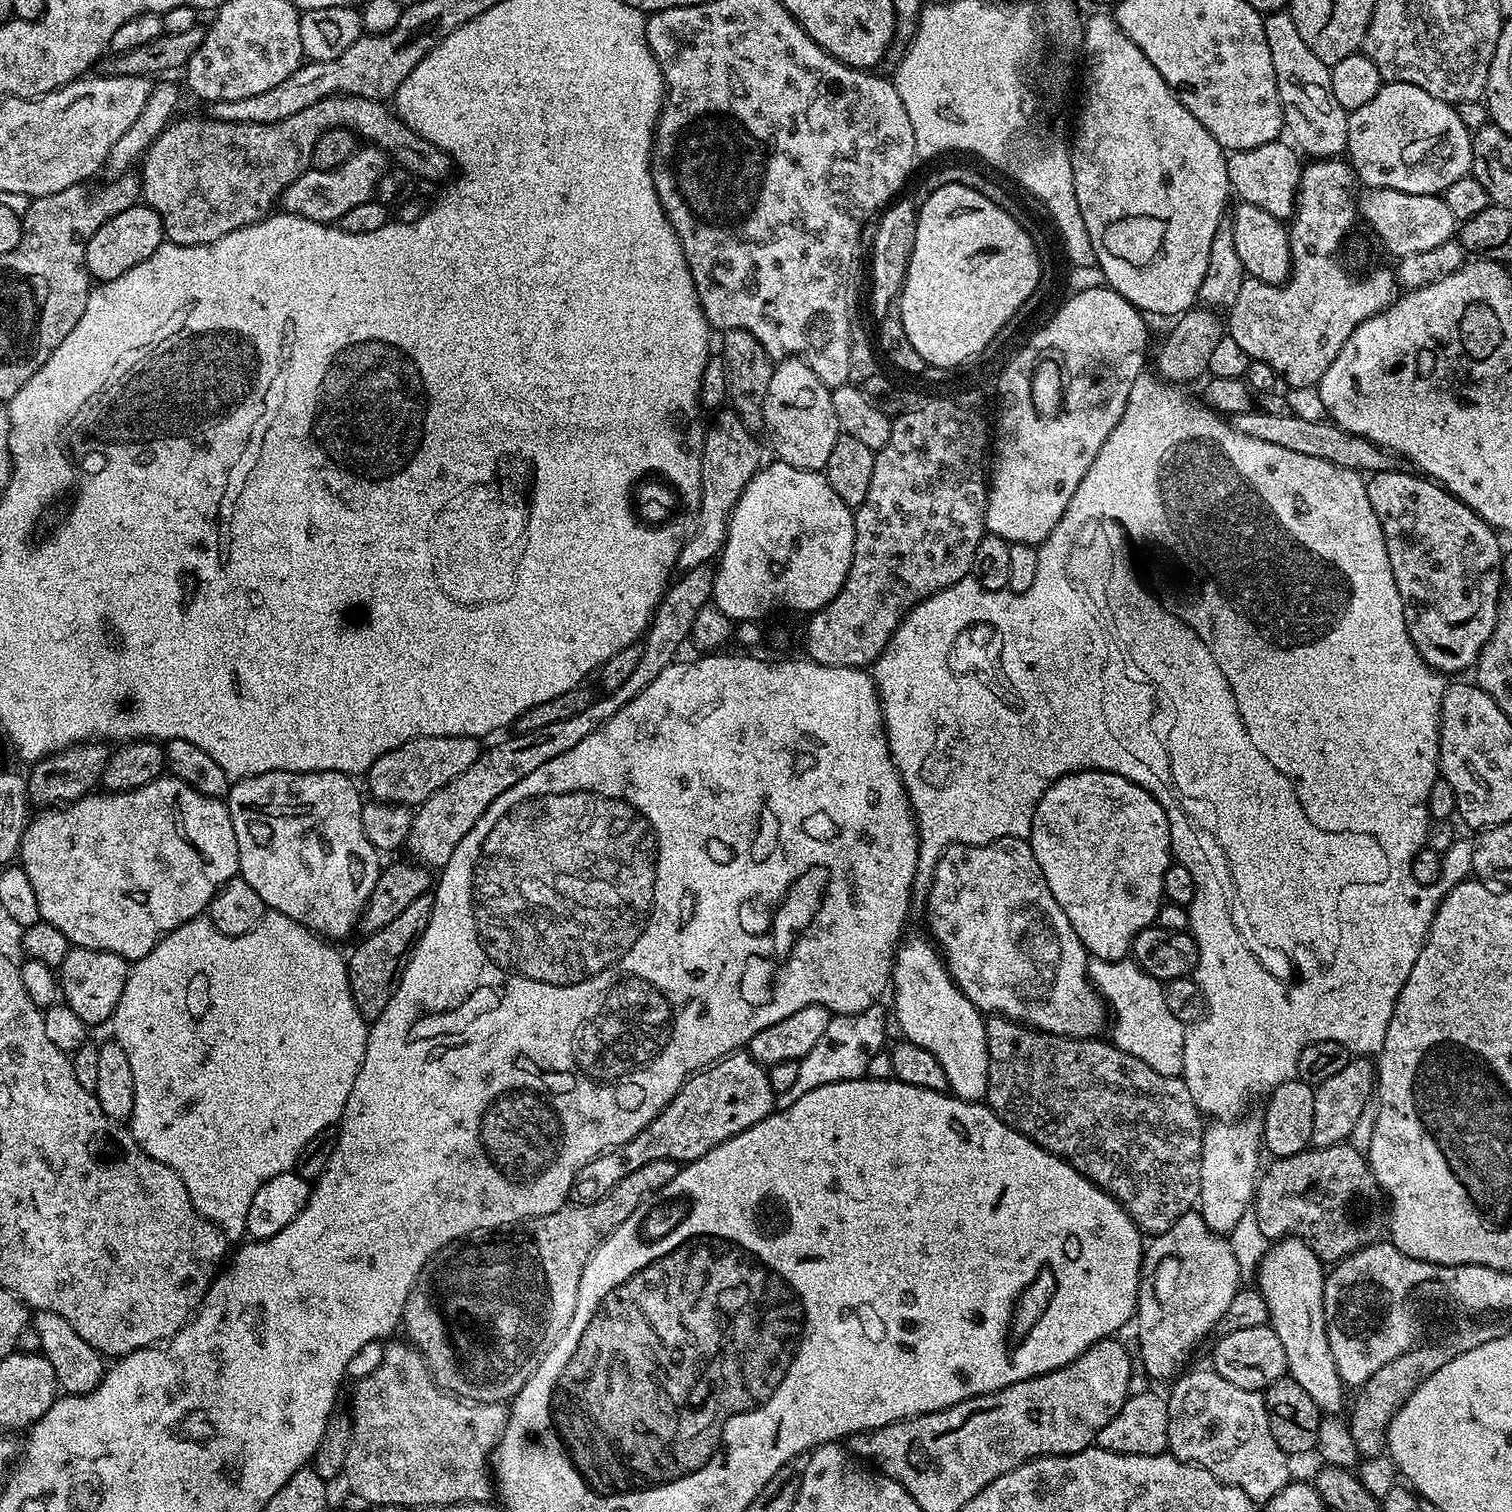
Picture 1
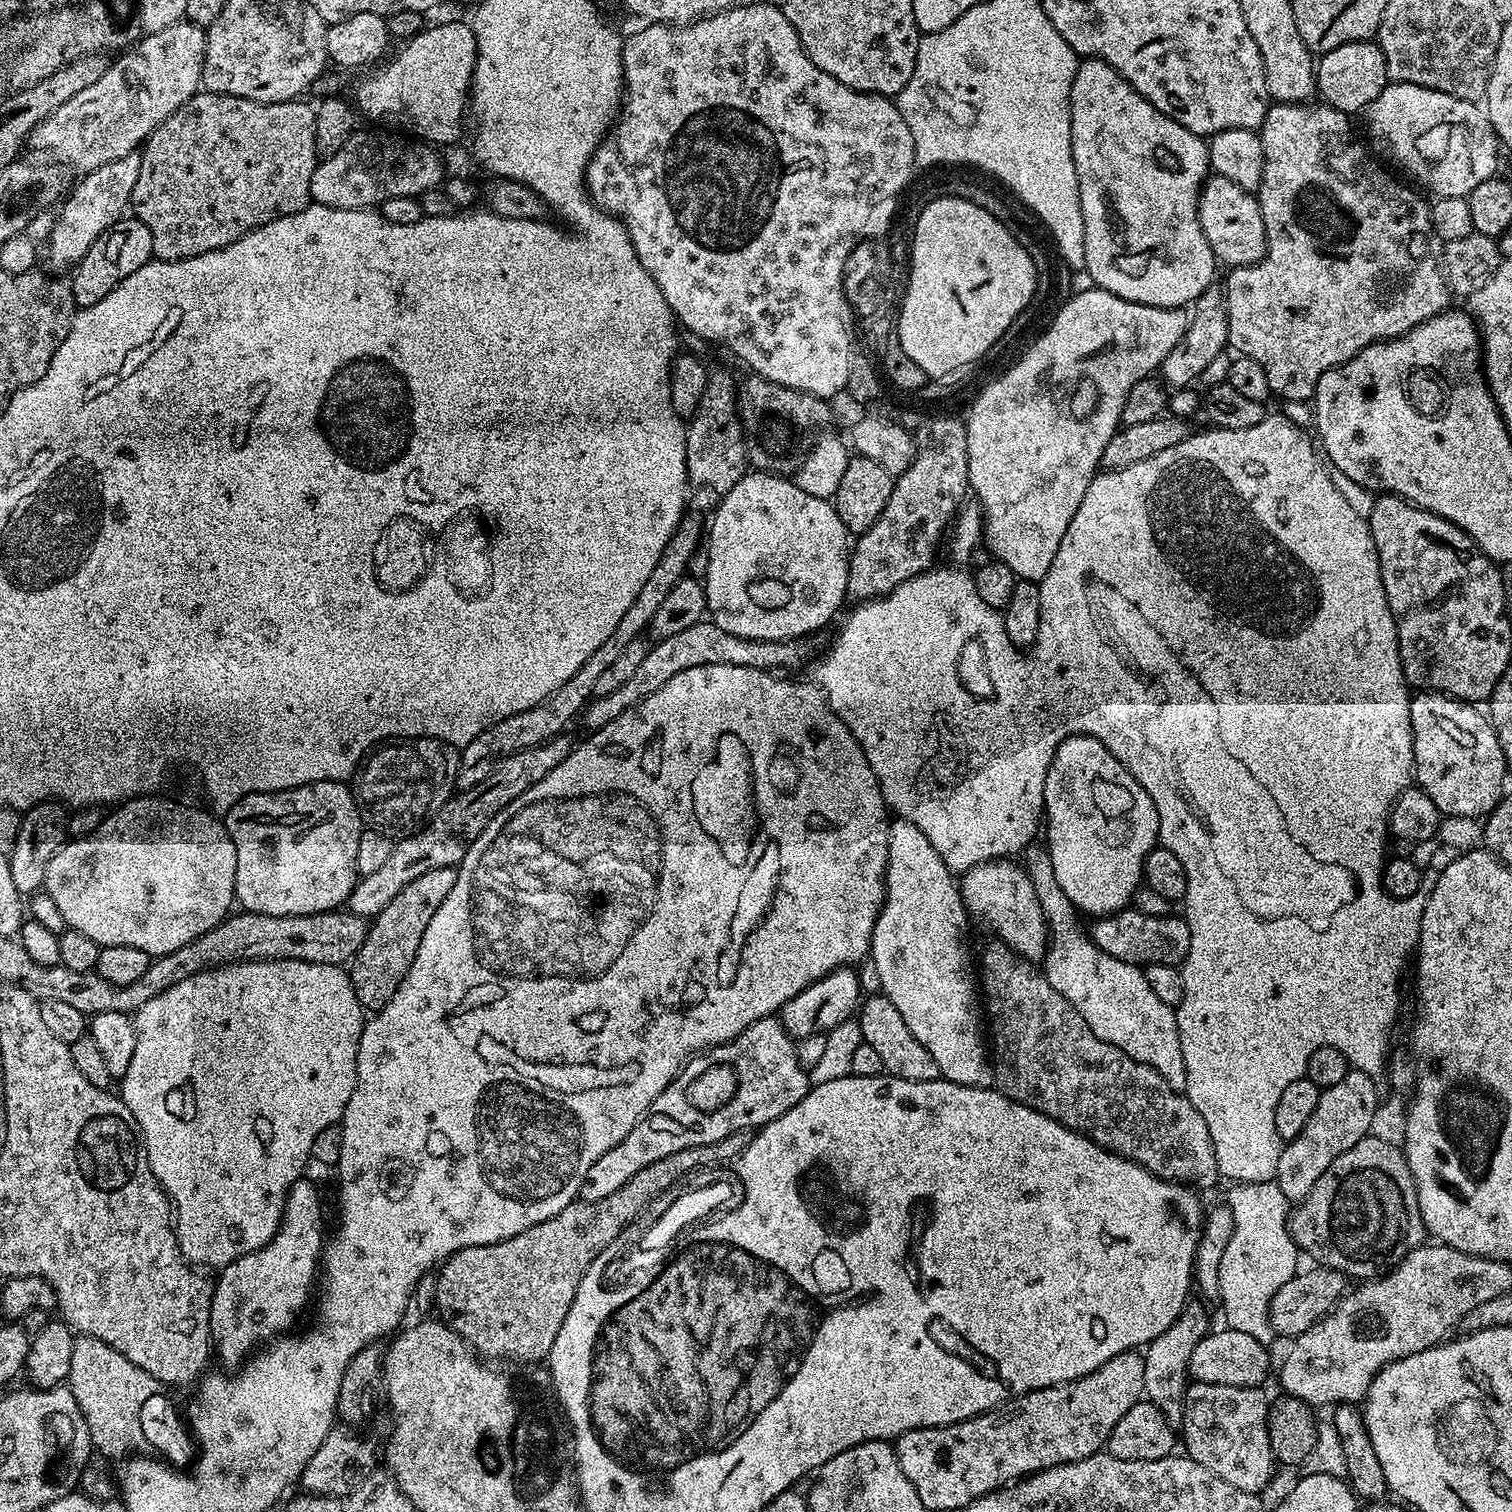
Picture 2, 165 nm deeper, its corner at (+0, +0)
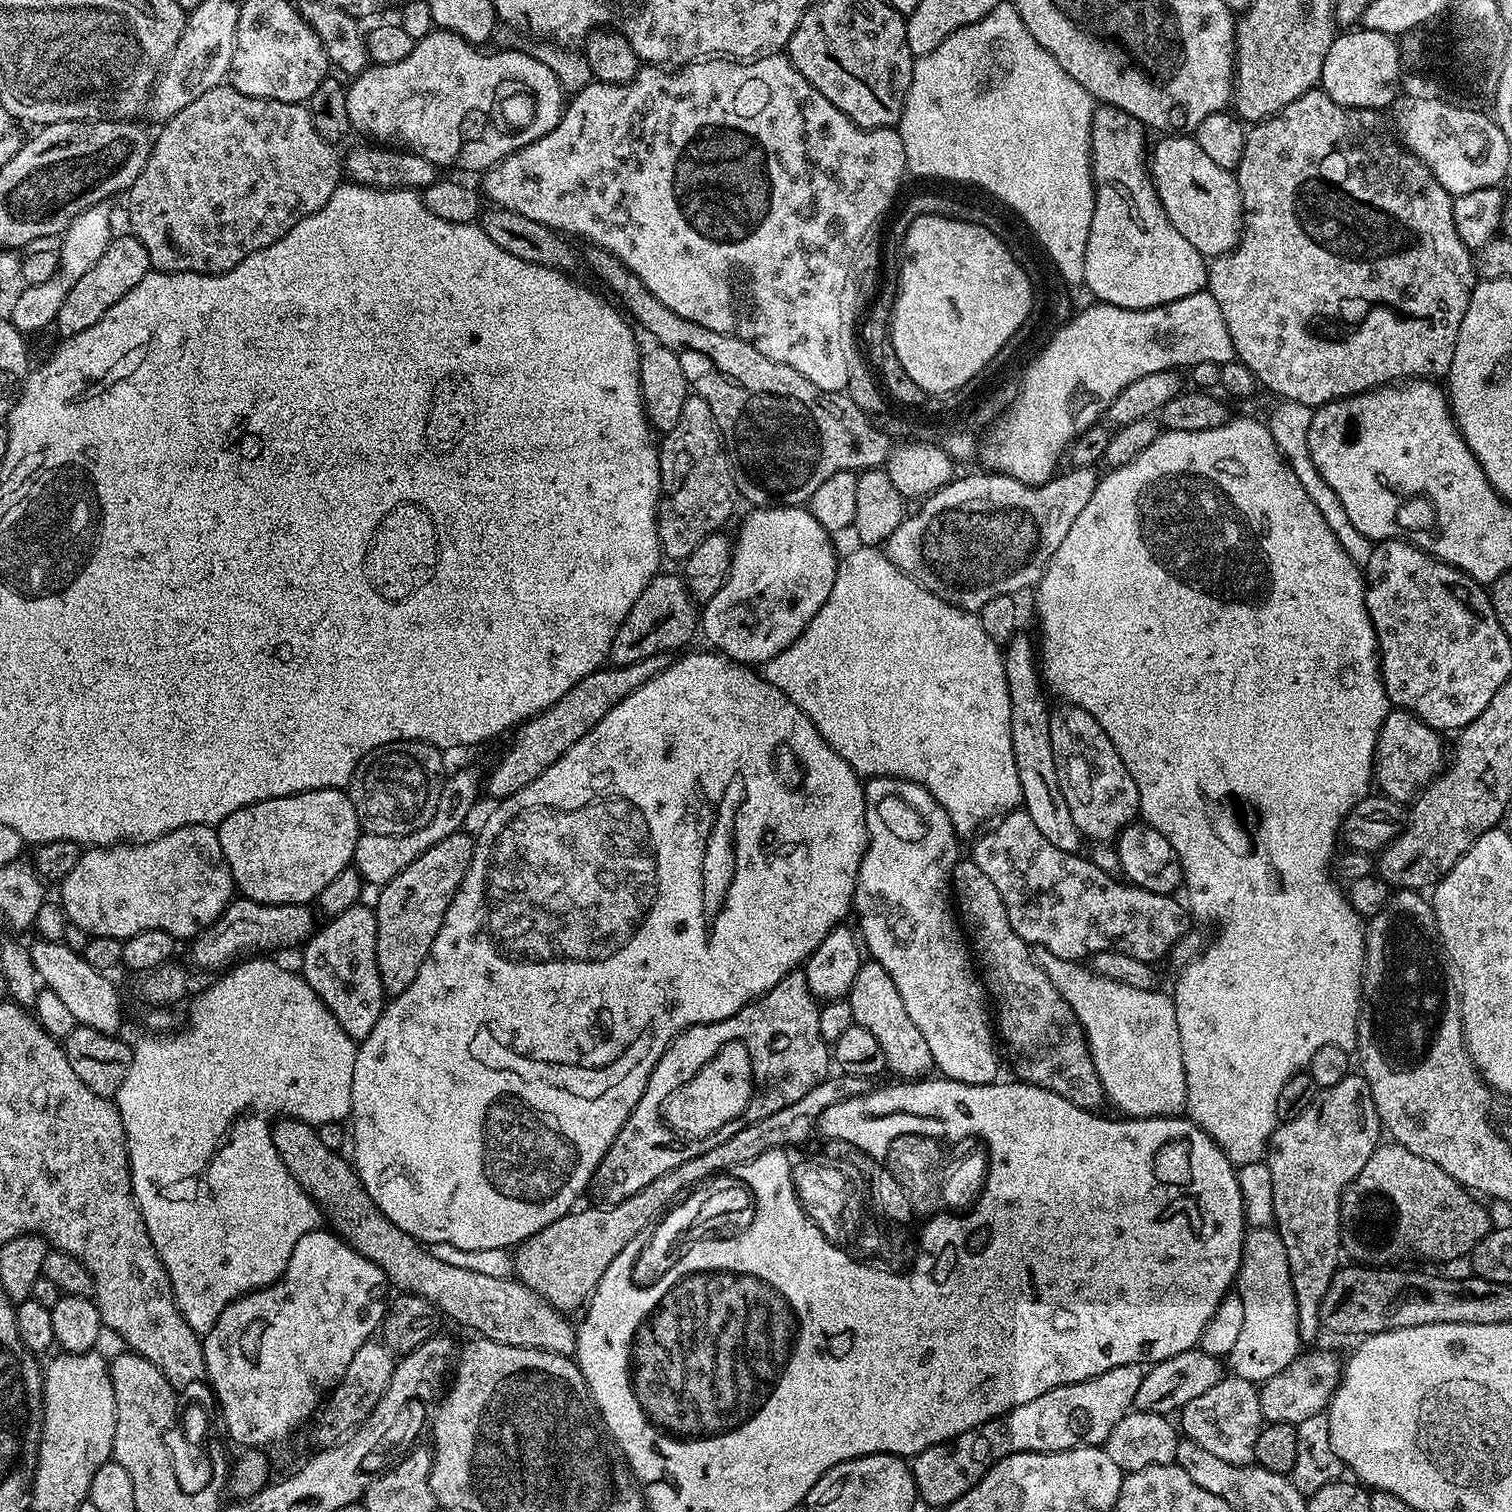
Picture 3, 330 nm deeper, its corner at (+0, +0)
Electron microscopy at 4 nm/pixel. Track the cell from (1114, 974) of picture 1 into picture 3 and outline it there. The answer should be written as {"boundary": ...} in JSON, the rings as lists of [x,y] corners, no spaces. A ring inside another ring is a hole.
{"boundary":[[[1043,950],[1035,953],[1034,959],[1039,964],[1040,969],[1054,982],[1058,994],[1074,1010],[1076,1021],[1084,1030],[1084,1039],[1088,1041],[1088,1053],[1092,1056],[1094,1070],[1098,1072],[1098,1078],[1104,1087],[1105,1097],[1109,1101],[1113,1100],[1121,1108],[1123,1115],[1128,1118],[1147,1118],[1150,1116],[1179,1116],[1187,1109],[1188,1099],[1186,1098],[1186,1070],[1182,1066],[1182,1042],[1178,1038],[1178,1018],[1172,1005],[1171,995],[1166,991],[1157,990],[1134,990],[1134,986],[1122,986],[1122,982],[1110,982],[1110,978],[1102,978],[1097,972],[1089,970],[1083,963],[1074,960],[1063,960],[1054,954]]]}

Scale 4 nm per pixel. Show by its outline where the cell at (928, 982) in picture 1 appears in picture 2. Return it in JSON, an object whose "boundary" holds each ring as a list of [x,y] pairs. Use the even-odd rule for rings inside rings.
{"boundary":[[[897,819],[888,829],[888,870],[884,873],[884,905],[880,907],[880,913],[876,919],[876,925],[872,931],[872,946],[870,949],[870,960],[876,963],[876,976],[880,979],[879,991],[894,1002],[898,1014],[902,1014],[902,1019],[906,1021],[906,1026],[910,1026],[910,1034],[930,1050],[930,1055],[934,1057],[934,1062],[938,1062],[938,1070],[941,1077],[955,1084],[965,1084],[971,1088],[990,1088],[994,1084],[994,1064],[990,1059],[990,1048],[986,1043],[986,1028],[980,1025],[982,1020],[982,1000],[978,995],[978,980],[972,977],[972,964],[974,968],[974,956],[968,953],[968,944],[964,941],[964,927],[970,921],[970,913],[964,906],[964,899],[960,896],[960,886],[957,877],[942,862],[938,850],[926,842],[926,834],[912,823]]]}

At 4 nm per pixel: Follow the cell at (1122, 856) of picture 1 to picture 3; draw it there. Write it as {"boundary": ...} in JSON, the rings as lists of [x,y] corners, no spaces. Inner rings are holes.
{"boundary":[[[1065,703],[1064,708],[1055,709],[1050,718],[1050,746],[1056,744],[1054,766],[1060,764],[1058,786],[1062,788],[1062,798],[1066,798],[1066,806],[1070,806],[1070,818],[1074,818],[1074,826],[1078,826],[1081,837],[1088,836],[1092,842],[1112,842],[1120,835],[1120,829],[1137,819],[1140,810],[1138,786],[1134,786],[1134,778],[1123,765],[1122,758],[1103,732],[1102,726],[1086,710],[1077,708],[1075,704]]]}

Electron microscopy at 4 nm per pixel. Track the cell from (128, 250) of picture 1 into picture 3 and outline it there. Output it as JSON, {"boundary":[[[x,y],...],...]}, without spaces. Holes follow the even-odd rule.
{"boundary":[[[131,234],[119,236],[109,241],[98,262],[75,282],[63,299],[54,323],[54,328],[61,332],[61,337],[77,336],[82,334],[82,330],[90,330],[90,326],[107,316],[110,306],[126,298],[126,294],[130,294],[130,290],[134,290],[134,286],[138,286],[138,282],[142,282],[142,278],[146,278],[152,268],[150,254],[146,254],[146,246],[142,246],[138,237]]]}

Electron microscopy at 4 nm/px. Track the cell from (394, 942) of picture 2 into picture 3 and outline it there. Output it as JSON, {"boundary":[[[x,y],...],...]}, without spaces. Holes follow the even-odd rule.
{"boundary":[[[461,830],[450,834],[450,838],[442,838],[442,842],[434,842],[430,850],[422,854],[422,858],[414,858],[414,862],[410,862],[410,866],[406,866],[402,874],[390,878],[390,882],[379,889],[380,897],[374,903],[378,922],[378,966],[380,977],[384,980],[385,993],[389,997],[402,994],[402,990],[406,990],[406,986],[410,986],[414,978],[418,978],[418,969],[422,962],[426,962],[426,954],[430,954],[430,946],[434,946],[434,938],[444,924],[446,910],[470,870],[476,842],[466,833],[467,831]]]}

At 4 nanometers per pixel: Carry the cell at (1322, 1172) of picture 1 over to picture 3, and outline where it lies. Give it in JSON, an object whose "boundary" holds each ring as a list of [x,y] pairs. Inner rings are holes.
{"boundary":[[[1384,1142],[1377,1147],[1376,1153],[1370,1158],[1370,1162],[1366,1162],[1366,1166],[1362,1166],[1362,1170],[1358,1174],[1358,1178],[1354,1178],[1354,1182],[1348,1184],[1347,1190],[1342,1194],[1340,1199],[1340,1214],[1342,1217],[1342,1228],[1346,1233],[1346,1248],[1352,1251],[1353,1261],[1359,1262],[1364,1266],[1384,1266],[1395,1256],[1400,1256],[1403,1252],[1413,1252],[1416,1256],[1421,1256],[1424,1260],[1456,1260],[1459,1256],[1467,1257],[1472,1249],[1476,1247],[1479,1240],[1485,1240],[1489,1232],[1493,1231],[1494,1223],[1488,1217],[1488,1212],[1479,1204],[1481,1201],[1477,1199],[1473,1193],[1467,1188],[1463,1188],[1454,1178],[1450,1178],[1450,1174],[1446,1174],[1446,1170],[1442,1170],[1438,1166],[1434,1166],[1434,1162],[1430,1162],[1426,1158],[1422,1158],[1418,1154],[1414,1154],[1410,1150],[1406,1150],[1400,1144],[1395,1142]]]}

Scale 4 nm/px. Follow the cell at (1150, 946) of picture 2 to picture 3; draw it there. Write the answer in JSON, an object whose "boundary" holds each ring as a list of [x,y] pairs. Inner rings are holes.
{"boundary":[[[1026,811],[1005,812],[984,831],[971,841],[972,860],[977,870],[992,883],[994,895],[1002,898],[1002,906],[1006,906],[1006,918],[1010,918],[1014,934],[1018,934],[1018,938],[1022,938],[1029,946],[1037,944],[1037,949],[1063,960],[1084,962],[1091,953],[1114,950],[1118,954],[1130,954],[1130,958],[1155,965],[1156,960],[1163,956],[1165,959],[1172,947],[1190,931],[1189,909],[1181,901],[1180,905],[1175,895],[1154,894],[1137,884],[1123,882],[1098,870],[1089,858],[1052,846],[1049,839],[1038,831],[1038,826],[1034,826],[1034,821]]]}

